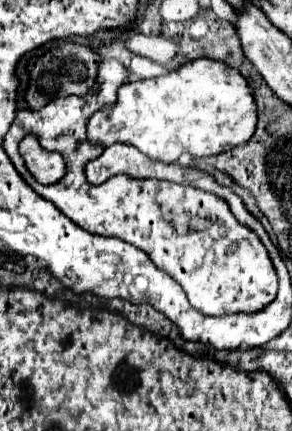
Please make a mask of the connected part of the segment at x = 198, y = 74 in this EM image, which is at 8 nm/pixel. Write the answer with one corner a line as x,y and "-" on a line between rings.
190,60
168,74
126,82
114,104
104,106
86,124
88,142
96,146
130,144
152,160
172,164
182,152
212,156
248,142
256,126
256,106
246,78
216,60

